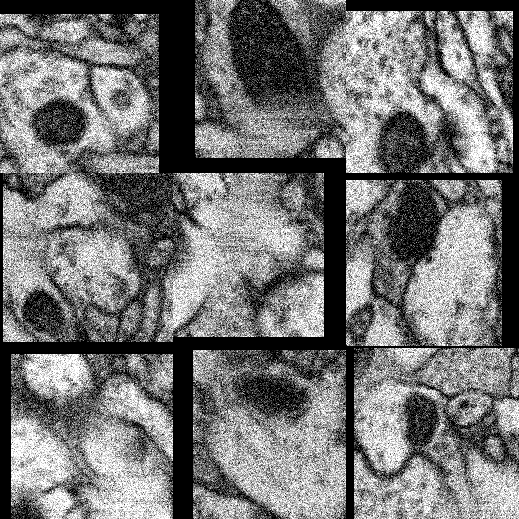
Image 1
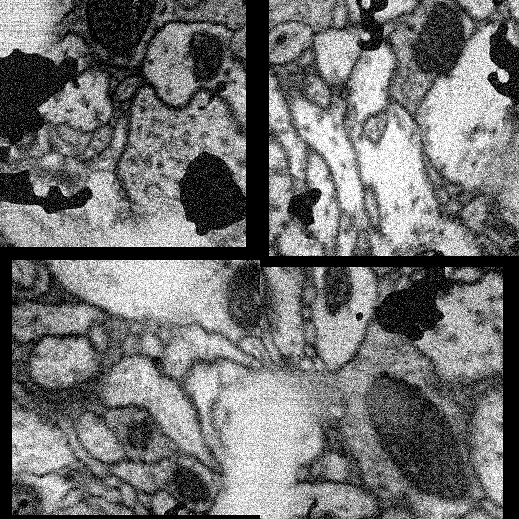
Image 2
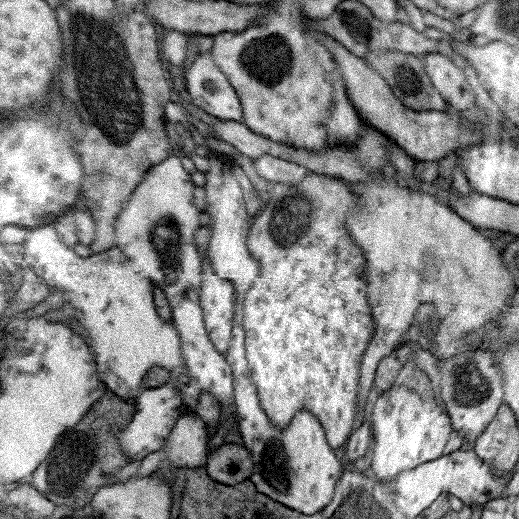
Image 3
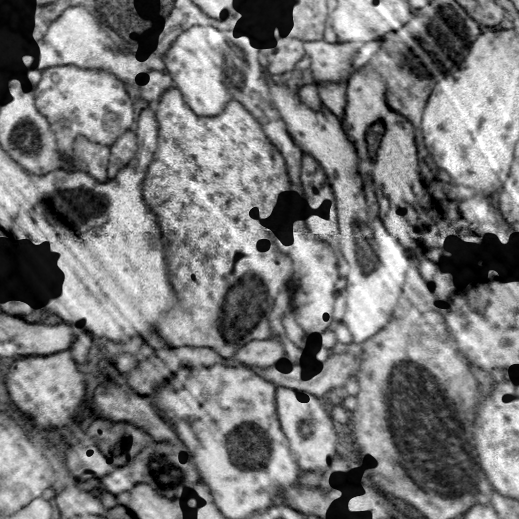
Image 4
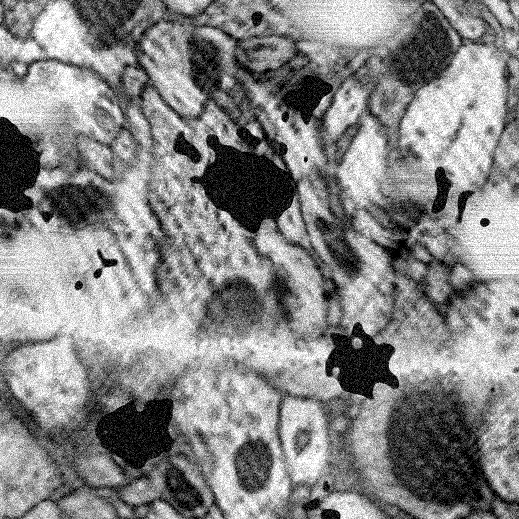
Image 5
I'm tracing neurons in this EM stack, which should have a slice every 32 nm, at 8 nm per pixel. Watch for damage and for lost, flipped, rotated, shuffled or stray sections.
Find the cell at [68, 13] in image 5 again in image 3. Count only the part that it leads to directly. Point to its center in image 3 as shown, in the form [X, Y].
[457, 471]

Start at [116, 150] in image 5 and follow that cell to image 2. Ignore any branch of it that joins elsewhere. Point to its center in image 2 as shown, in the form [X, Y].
[102, 135]

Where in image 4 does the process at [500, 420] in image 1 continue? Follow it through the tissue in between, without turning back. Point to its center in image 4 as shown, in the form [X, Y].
[331, 60]

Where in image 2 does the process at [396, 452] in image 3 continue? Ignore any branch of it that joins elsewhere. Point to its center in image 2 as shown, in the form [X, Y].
[76, 99]

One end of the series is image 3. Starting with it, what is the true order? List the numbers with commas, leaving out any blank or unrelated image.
3, 2, 1, 4, 5

